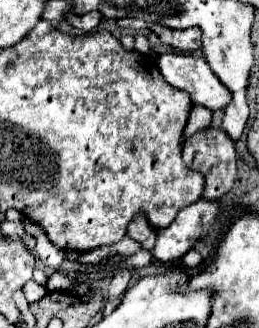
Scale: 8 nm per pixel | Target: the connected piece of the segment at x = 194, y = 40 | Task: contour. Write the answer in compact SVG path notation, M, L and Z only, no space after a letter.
M147 25L153 33L159 35L161 43L175 47L177 51L197 51L203 43L203 31L201 29L185 29L185 31L173 31L173 29L163 29L161 25Z

